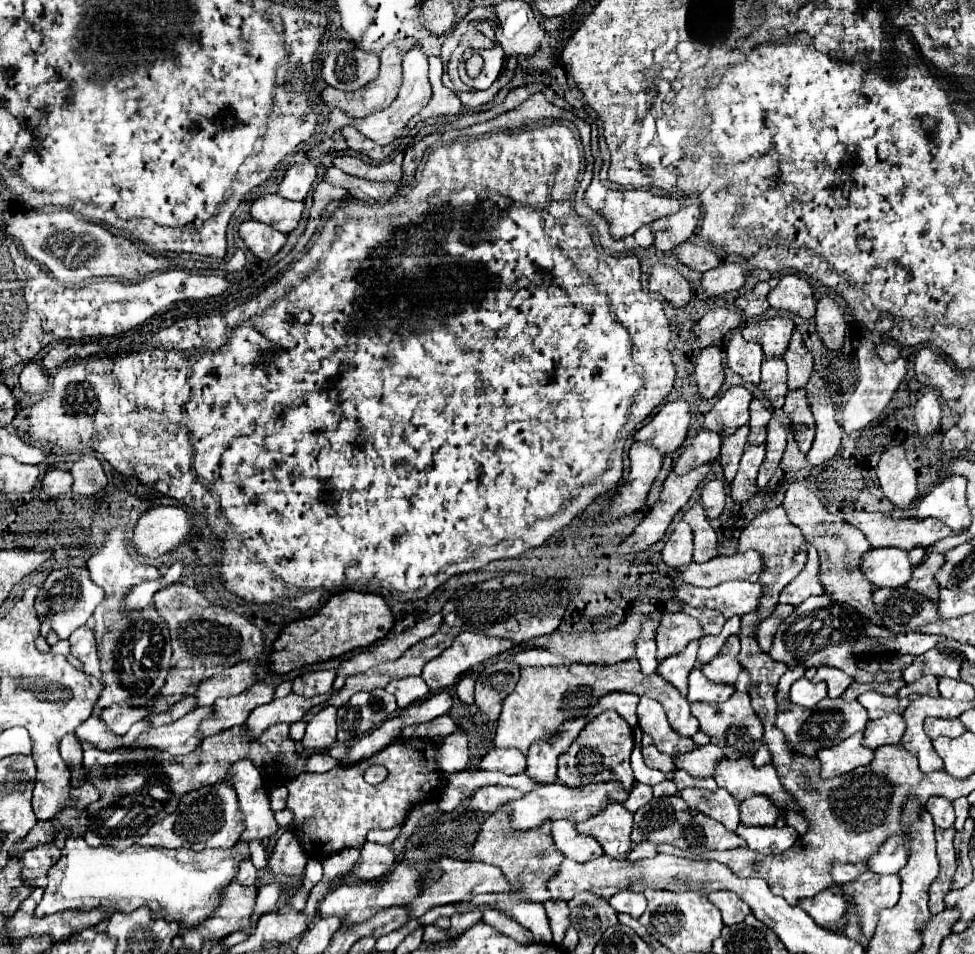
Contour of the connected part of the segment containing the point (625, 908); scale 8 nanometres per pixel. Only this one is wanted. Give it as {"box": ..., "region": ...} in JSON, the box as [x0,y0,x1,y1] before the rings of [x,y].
{"box":[608,891,646,919],"region":[[[618,891],[608,899],[608,903],[618,911],[618,913],[628,913],[630,917],[638,919],[646,911],[646,897],[644,893],[638,891]]]}

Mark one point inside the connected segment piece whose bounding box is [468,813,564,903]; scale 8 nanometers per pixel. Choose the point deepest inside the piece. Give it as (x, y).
(528, 861)

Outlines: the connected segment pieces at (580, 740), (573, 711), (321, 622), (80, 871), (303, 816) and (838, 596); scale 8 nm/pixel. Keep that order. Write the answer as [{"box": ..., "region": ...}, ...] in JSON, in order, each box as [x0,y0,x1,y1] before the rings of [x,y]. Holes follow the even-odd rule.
[{"box":[558,709,634,793],"region":[[[612,709],[600,713],[598,717],[590,719],[574,743],[568,747],[566,753],[558,757],[558,783],[580,789],[586,785],[598,785],[614,781],[622,785],[626,793],[630,793],[634,785],[634,775],[630,769],[630,753],[634,749],[632,727]]]},{"box":[494,661,698,755],"region":[[[622,661],[616,665],[562,665],[562,667],[522,667],[516,689],[506,697],[498,729],[494,737],[496,747],[516,747],[524,755],[534,741],[550,741],[562,731],[566,721],[586,717],[586,709],[594,707],[600,697],[608,693],[634,693],[646,695],[662,703],[668,723],[682,735],[692,737],[698,733],[698,719],[690,713],[690,703],[674,689],[666,685],[662,677],[644,677],[638,661]]]},{"box":[270,591,396,675],"region":[[[360,591],[338,593],[330,597],[330,601],[312,617],[292,621],[284,627],[270,655],[270,671],[284,675],[298,667],[322,663],[322,661],[328,661],[330,657],[364,649],[380,641],[382,637],[386,637],[392,631],[394,623],[396,623],[396,617],[382,595],[360,593]]]},{"box":[36,835,250,927],"region":[[[70,835],[62,849],[60,859],[48,871],[48,885],[44,889],[44,897],[36,907],[36,917],[46,917],[58,911],[92,911],[104,909],[108,917],[116,911],[130,913],[140,907],[148,907],[154,917],[162,917],[166,921],[176,921],[184,927],[194,927],[212,917],[212,913],[222,903],[222,893],[228,883],[236,877],[238,863],[250,857],[248,841],[238,841],[234,849],[150,849],[150,847],[128,847],[118,851],[114,847],[90,847],[80,835]]]},{"box":[286,737,446,861],"region":[[[398,737],[382,751],[354,765],[338,765],[322,775],[300,773],[286,785],[290,793],[286,809],[294,813],[288,831],[298,837],[310,859],[324,861],[342,849],[362,849],[370,829],[392,829],[402,825],[414,805],[440,799],[446,787],[446,775],[438,769],[436,751],[438,747],[430,739]],[[372,765],[382,765],[388,769],[388,777],[378,785],[368,785],[362,777]]]},{"box":[782,481,884,625],"region":[[[800,481],[790,483],[782,505],[788,511],[790,521],[794,525],[798,525],[802,529],[804,537],[808,539],[808,543],[818,549],[820,581],[824,585],[826,595],[834,597],[834,601],[846,601],[848,605],[854,605],[854,609],[858,609],[874,625],[884,625],[880,615],[876,613],[876,605],[872,601],[874,585],[870,581],[866,581],[866,577],[862,577],[862,571],[860,571],[860,561],[862,561],[864,553],[868,553],[872,549],[868,539],[864,537],[864,533],[850,527],[840,517],[828,513],[826,507],[820,503],[820,499],[814,495],[814,491]]]}]

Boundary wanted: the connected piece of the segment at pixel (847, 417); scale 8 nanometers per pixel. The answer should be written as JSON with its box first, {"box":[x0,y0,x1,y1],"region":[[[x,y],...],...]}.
{"box":[842,347,908,433],"region":[[[858,347],[858,365],[860,365],[860,377],[858,377],[856,389],[850,395],[848,403],[842,407],[842,421],[844,421],[842,427],[846,433],[864,429],[872,419],[876,419],[884,411],[884,407],[894,397],[894,393],[900,387],[900,383],[906,375],[906,369],[908,369],[908,361],[904,357],[898,357],[892,363],[884,363],[876,355],[876,351],[864,351],[864,347]]]}

